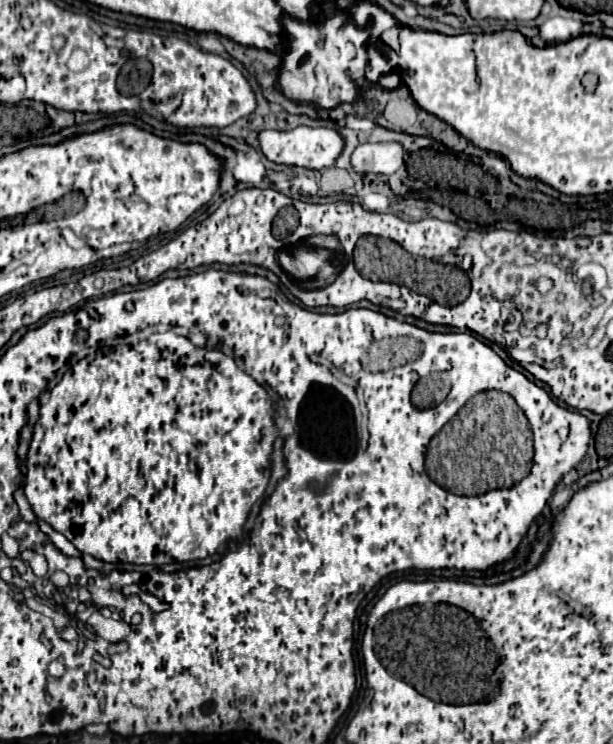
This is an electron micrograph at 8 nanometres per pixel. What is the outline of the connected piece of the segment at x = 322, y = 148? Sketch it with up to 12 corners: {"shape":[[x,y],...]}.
{"shape":[[305,127],[263,153],[273,163],[323,169],[339,159],[337,129]]}

